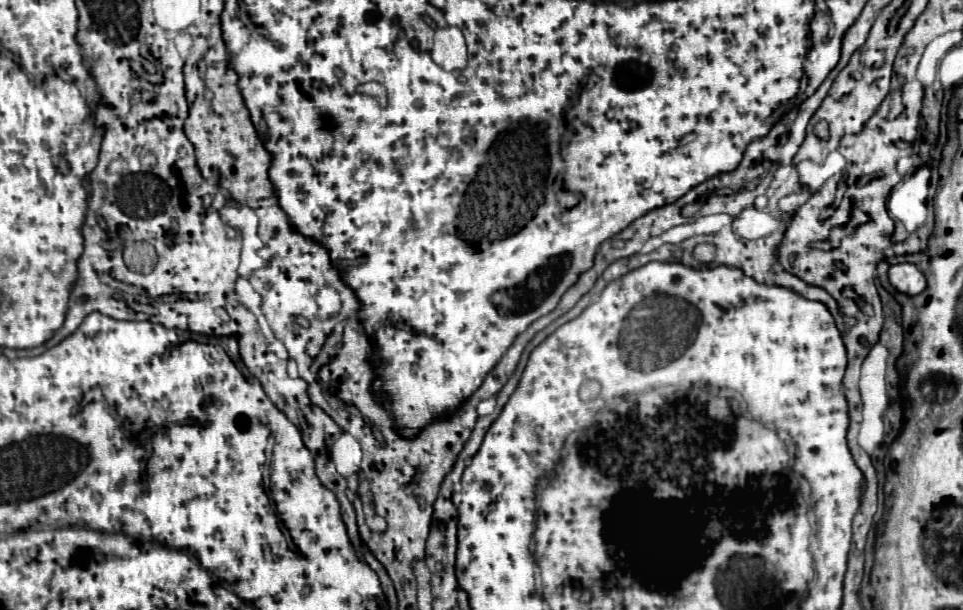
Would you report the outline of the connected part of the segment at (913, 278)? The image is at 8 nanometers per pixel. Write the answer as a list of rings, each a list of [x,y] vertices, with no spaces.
[[[895,264],[889,268],[889,282],[903,294],[915,296],[921,294],[927,286],[925,276],[921,274],[921,270],[915,264]]]

